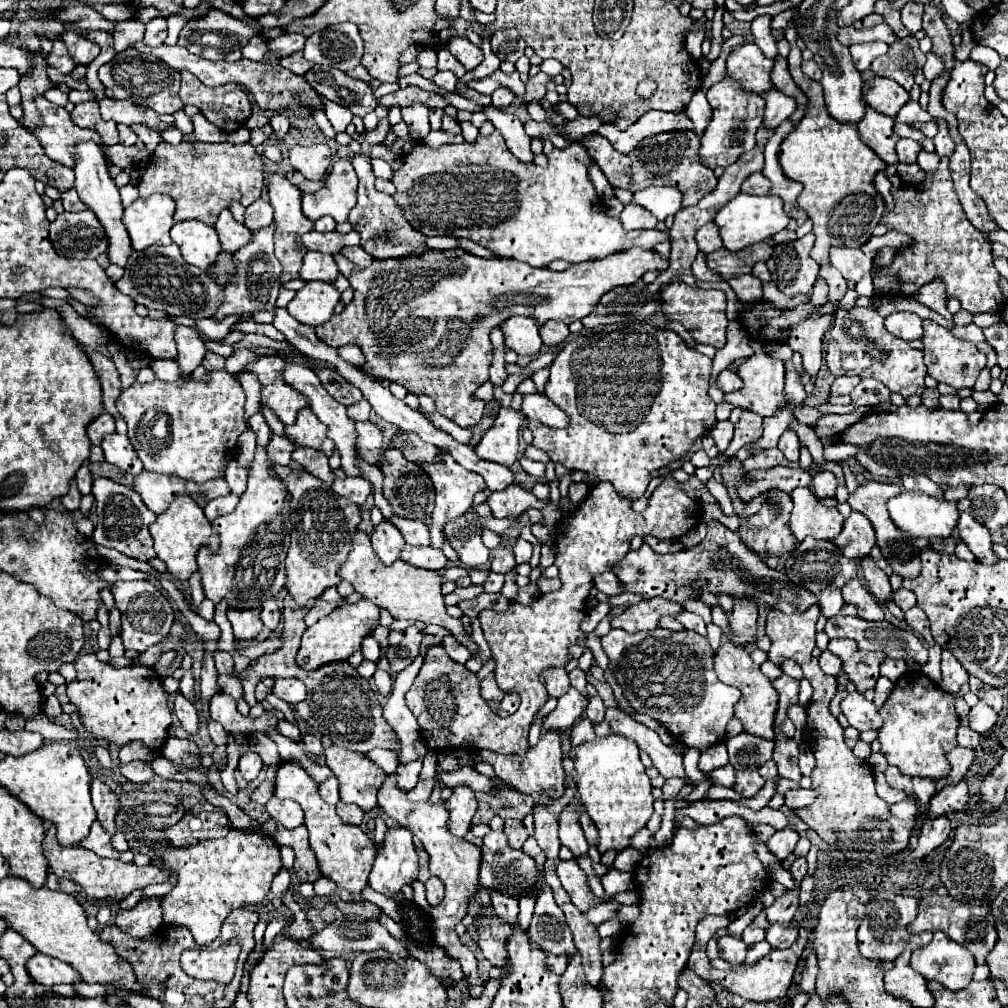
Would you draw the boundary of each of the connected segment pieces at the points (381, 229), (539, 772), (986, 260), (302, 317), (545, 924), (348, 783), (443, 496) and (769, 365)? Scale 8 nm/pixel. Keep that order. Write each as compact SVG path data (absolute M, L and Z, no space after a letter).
M388 118L379 121L378 126L373 131L366 131L360 139L362 145L362 155L354 155L352 165L356 169L358 175L358 203L354 205L354 209L348 215L348 221L354 225L354 229L360 233L362 237L362 247L376 259L386 259L386 257L402 257L408 253L424 253L424 235L420 231L416 231L406 219L402 209L396 205L396 201L390 195L384 195L380 191L374 189L374 173L370 167L370 145L374 143L383 143L387 133L390 131L391 125Z
M546 731L542 733L540 741L530 747L526 753L520 755L498 755L498 753L490 753L488 750L480 750L476 753L476 759L473 764L478 761L486 761L494 767L496 775L500 775L510 787L518 789L520 793L538 793L538 791L546 791L548 795L552 795L554 799L558 799L564 793L564 769L562 769L562 751L560 751L560 735L556 731Z
M942 159L940 167L932 175L932 185L928 189L918 189L914 185L900 187L892 189L892 197L894 209L886 211L880 223L890 231L910 235L914 243L898 249L892 263L874 265L874 293L912 297L922 285L938 277L944 283L946 297L958 297L962 309L970 313L998 313L1006 301L998 283L1000 273L992 263L988 239L984 239L984 235L976 231L972 223L968 223L968 217L962 211L948 169L948 159Z
M314 281L296 293L296 297L288 303L288 311L300 323L320 325L332 317L338 301L340 291L334 287L334 283Z
M542 885L542 891L538 893L536 911L528 931L530 931L530 937L536 939L538 947L542 947L546 953L552 953L552 955L566 953L568 957L576 953L570 927L566 925L564 913L556 905L548 885Z
M332 745L324 751L326 765L340 781L340 799L344 803L356 803L364 811L374 809L376 793L384 783L386 773L374 765L368 757L346 751L344 747Z
M406 433L406 435L402 435L402 437L396 437L394 443L392 443L392 447L400 449L408 461L418 463L418 465L430 475L430 479L432 479L432 483L434 483L434 489L436 489L436 507L434 507L434 511L432 511L432 515L430 515L430 525L428 525L428 529L430 529L430 545L442 549L444 555L446 555L450 561L452 561L452 559L458 559L458 555L456 555L456 551L452 549L452 545L444 539L444 525L446 525L448 521L452 521L452 519L458 519L460 515L464 515L464 513L472 507L474 495L476 495L478 491L484 491L484 487L486 487L482 475L460 467L446 451L438 451L436 445L424 443L424 441L422 441L418 435L414 435L414 433Z
M748 338L748 340L750 341L750 346L754 349L754 355L748 357L736 371L742 377L744 387L740 391L736 391L736 393L726 395L726 401L736 405L736 407L754 411L760 417L768 417L768 415L774 415L774 411L784 405L784 363L774 359L774 357L770 357L768 353L764 353L761 349L761 342L758 339Z

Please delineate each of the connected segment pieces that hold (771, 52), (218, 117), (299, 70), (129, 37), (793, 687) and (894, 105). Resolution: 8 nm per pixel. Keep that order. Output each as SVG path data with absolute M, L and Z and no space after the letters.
M764 15L764 17L756 17L752 21L752 27L750 27L752 35L754 35L754 43L762 49L762 53L766 57L776 57L778 55L778 49L776 49L776 39L774 35L770 33L770 17Z
M182 71L180 99L184 105L196 105L208 121L226 133L238 129L252 113L248 95L240 85L228 83L220 87L206 87L188 71Z
M302 51L292 53L292 55L288 55L288 57L282 57L282 59L280 59L280 65L286 67L286 69L290 69L290 71L296 73L296 75L304 75L308 69L312 69L312 63L308 63L308 61L302 57Z
M133 18L115 25L113 39L116 52L122 52L138 41L143 40L145 25Z
M782 675L780 679L776 679L774 683L774 689L778 691L780 695L780 701L778 701L778 711L776 711L776 739L780 741L788 741L788 737L782 733L780 725L782 721L788 717L786 715L786 709L794 703L798 703L798 679L792 679L788 675Z
M876 77L866 93L866 99L866 103L876 111L894 117L900 111L900 107L910 99L910 95L894 79Z

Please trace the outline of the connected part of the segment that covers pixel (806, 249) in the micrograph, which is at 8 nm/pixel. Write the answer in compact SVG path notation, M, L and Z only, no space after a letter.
M808 233L790 243L778 243L772 247L772 259L766 261L772 281L786 295L808 293L818 279L820 265L810 257L814 245L814 233Z

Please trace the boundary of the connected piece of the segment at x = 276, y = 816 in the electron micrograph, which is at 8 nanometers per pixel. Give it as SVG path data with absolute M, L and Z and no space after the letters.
M274 795L274 797L266 803L266 811L268 811L268 815L270 815L276 823L284 825L286 829L294 829L294 827L298 827L298 825L304 823L302 807L300 807L296 801L282 801L282 799L278 799L278 797Z

